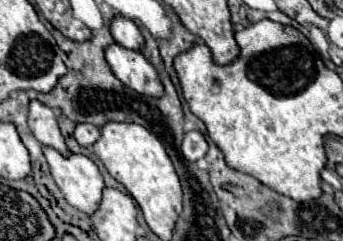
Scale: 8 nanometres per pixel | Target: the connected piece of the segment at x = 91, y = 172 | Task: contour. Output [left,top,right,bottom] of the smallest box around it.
[44,146,104,214]

